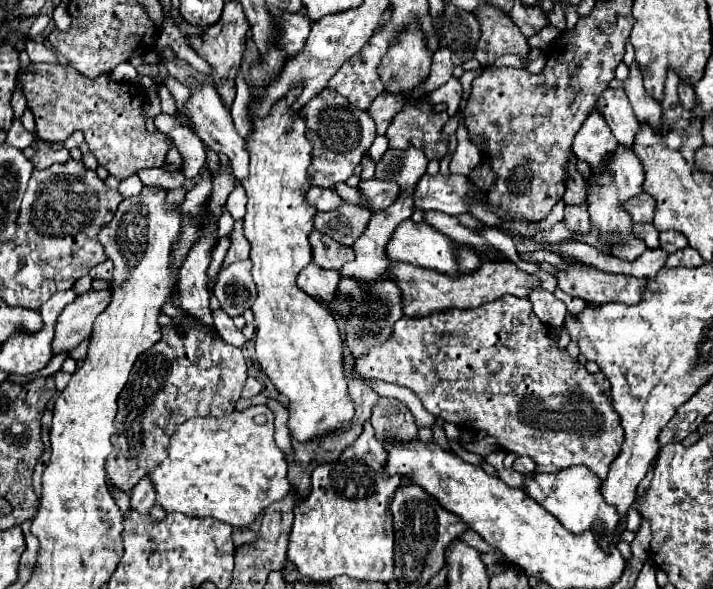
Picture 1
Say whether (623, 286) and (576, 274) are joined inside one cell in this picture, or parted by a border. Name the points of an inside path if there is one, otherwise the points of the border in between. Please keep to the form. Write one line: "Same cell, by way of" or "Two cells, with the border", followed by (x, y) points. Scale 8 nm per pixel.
Same cell, by way of (599, 285)

